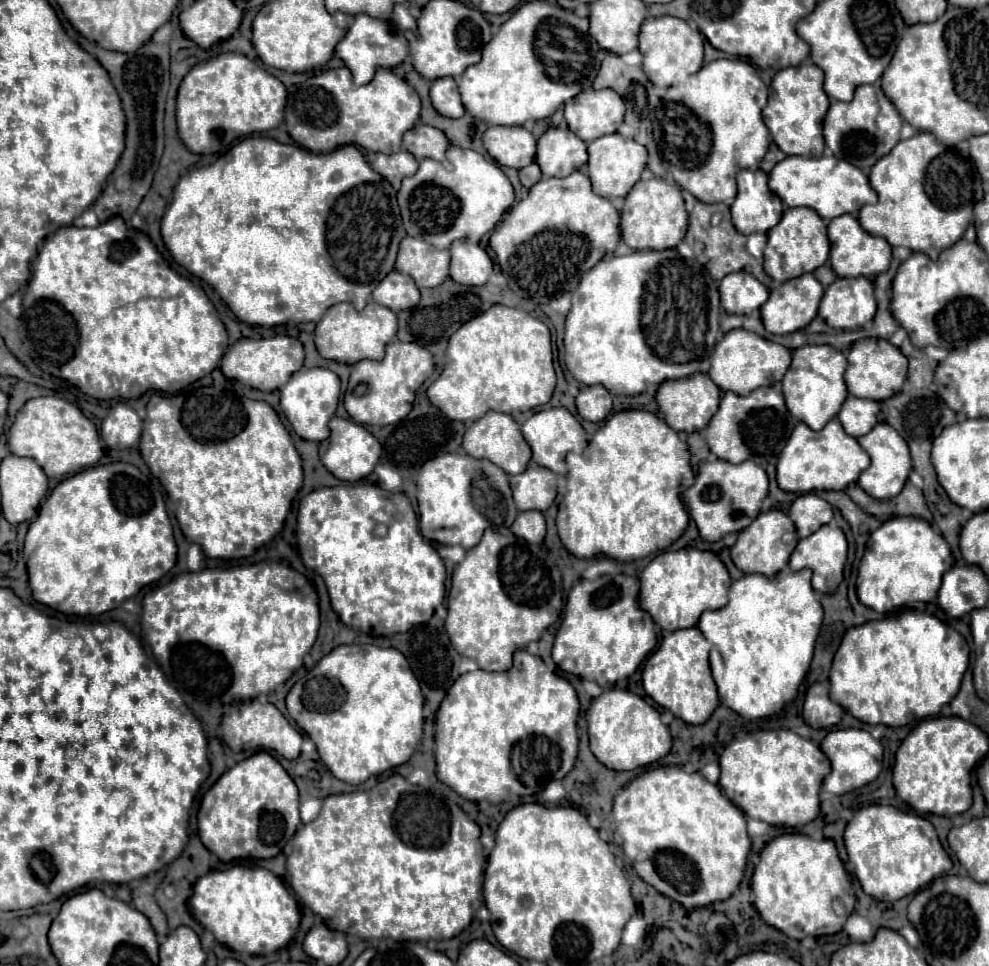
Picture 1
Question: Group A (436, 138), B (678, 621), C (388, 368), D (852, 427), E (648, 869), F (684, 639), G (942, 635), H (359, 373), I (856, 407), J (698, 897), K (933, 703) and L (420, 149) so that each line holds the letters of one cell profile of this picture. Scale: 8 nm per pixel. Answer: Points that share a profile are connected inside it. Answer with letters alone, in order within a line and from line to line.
A L
B
C H
D I
E J
F
G K

